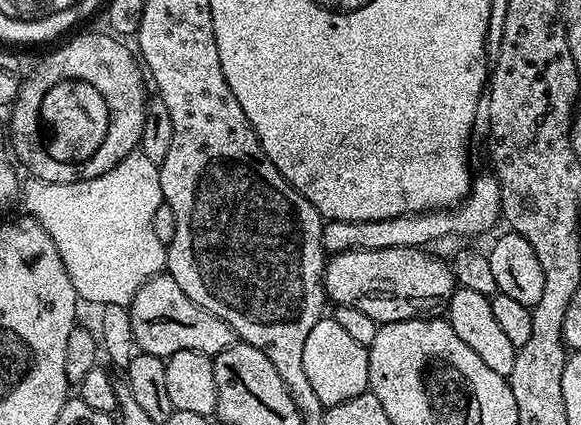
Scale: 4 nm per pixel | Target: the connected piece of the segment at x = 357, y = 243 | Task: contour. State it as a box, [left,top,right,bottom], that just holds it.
[321,174,501,254]

